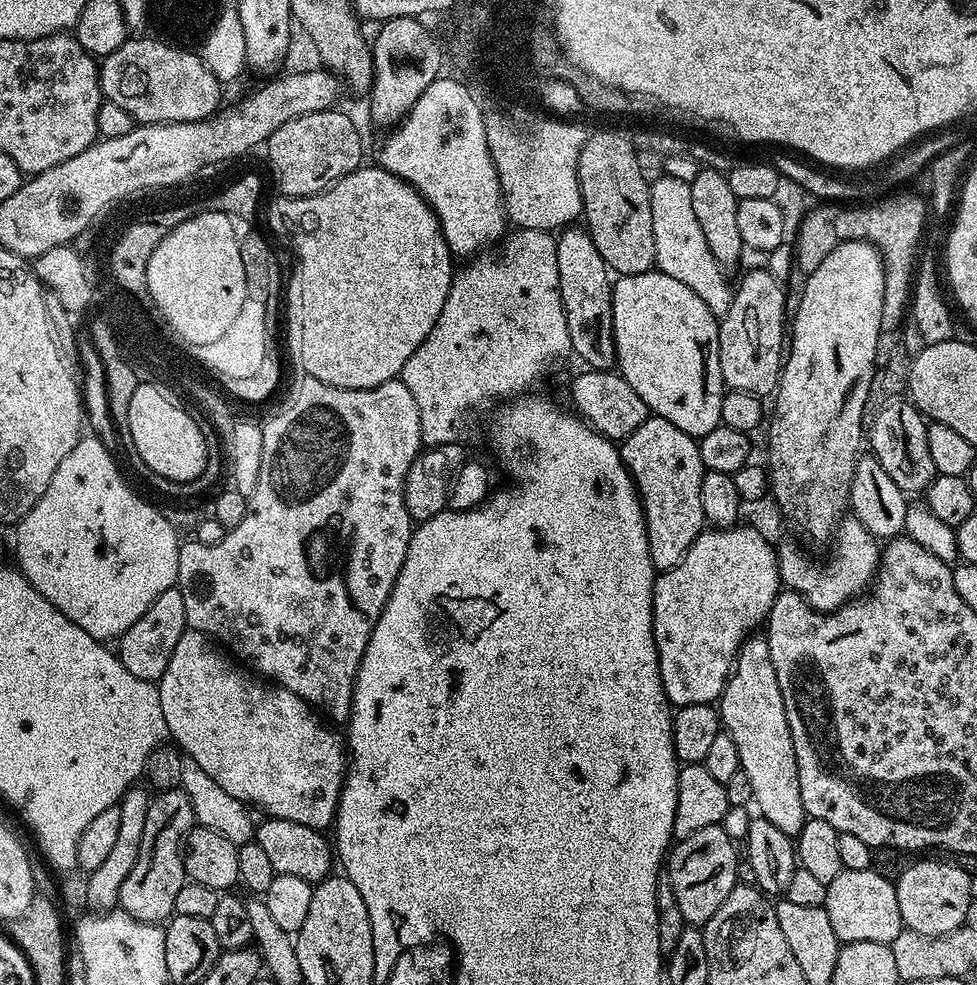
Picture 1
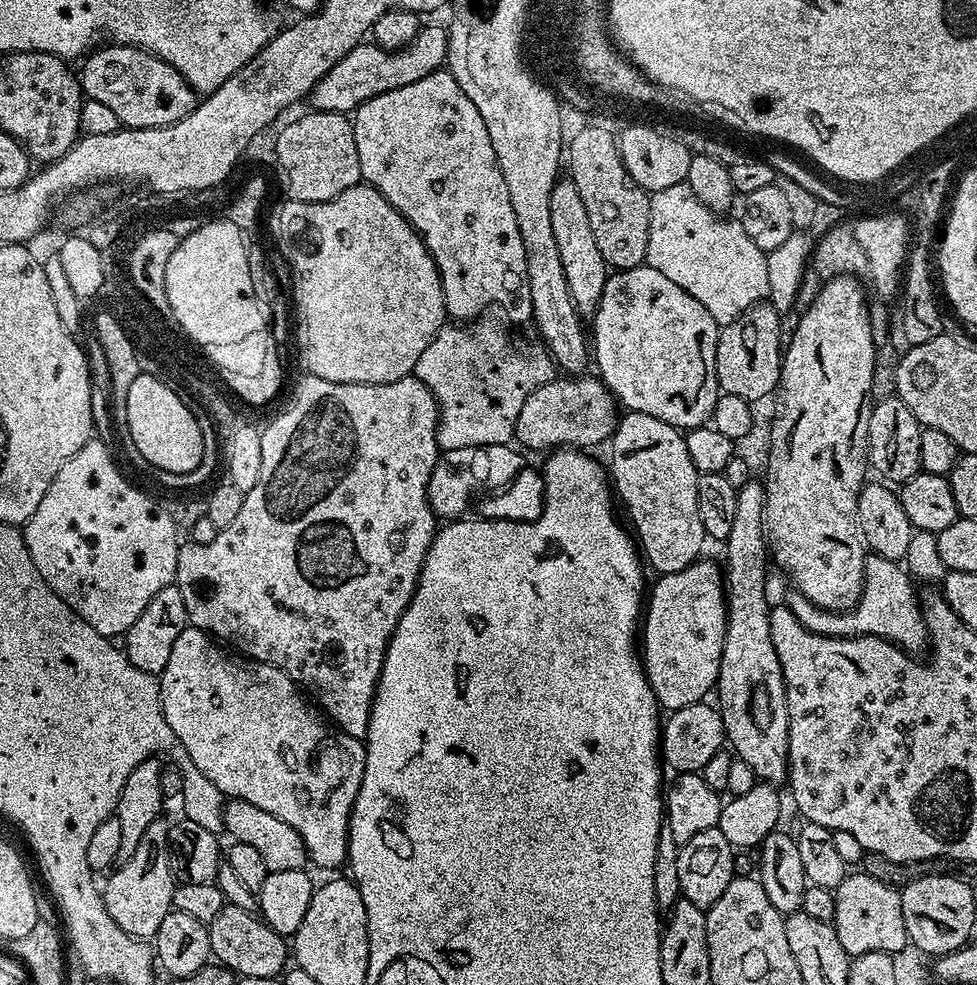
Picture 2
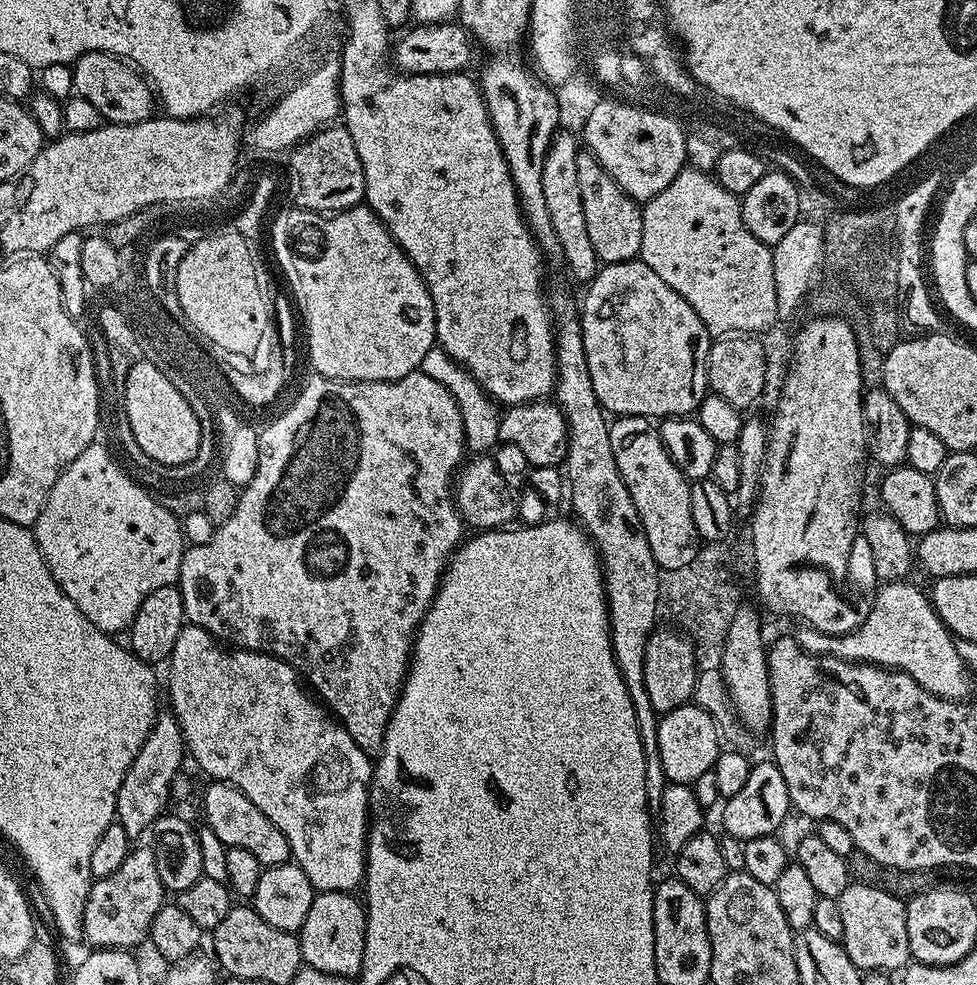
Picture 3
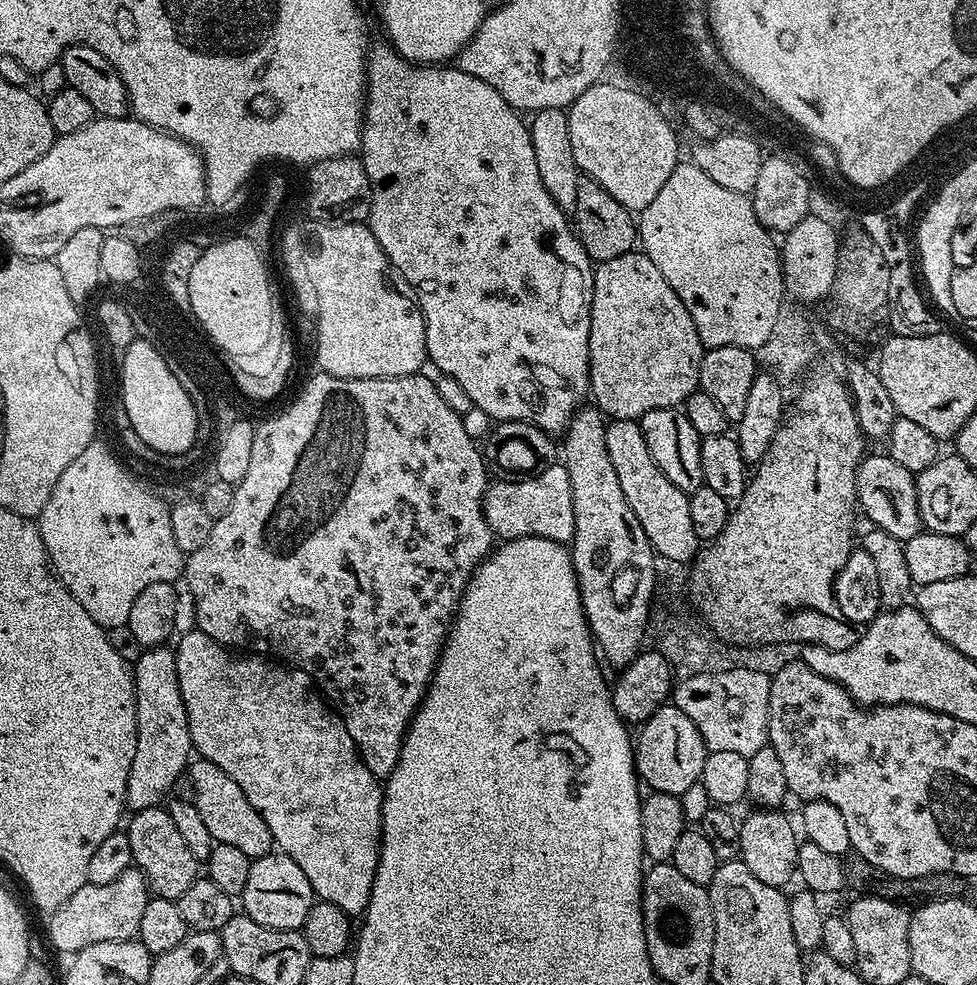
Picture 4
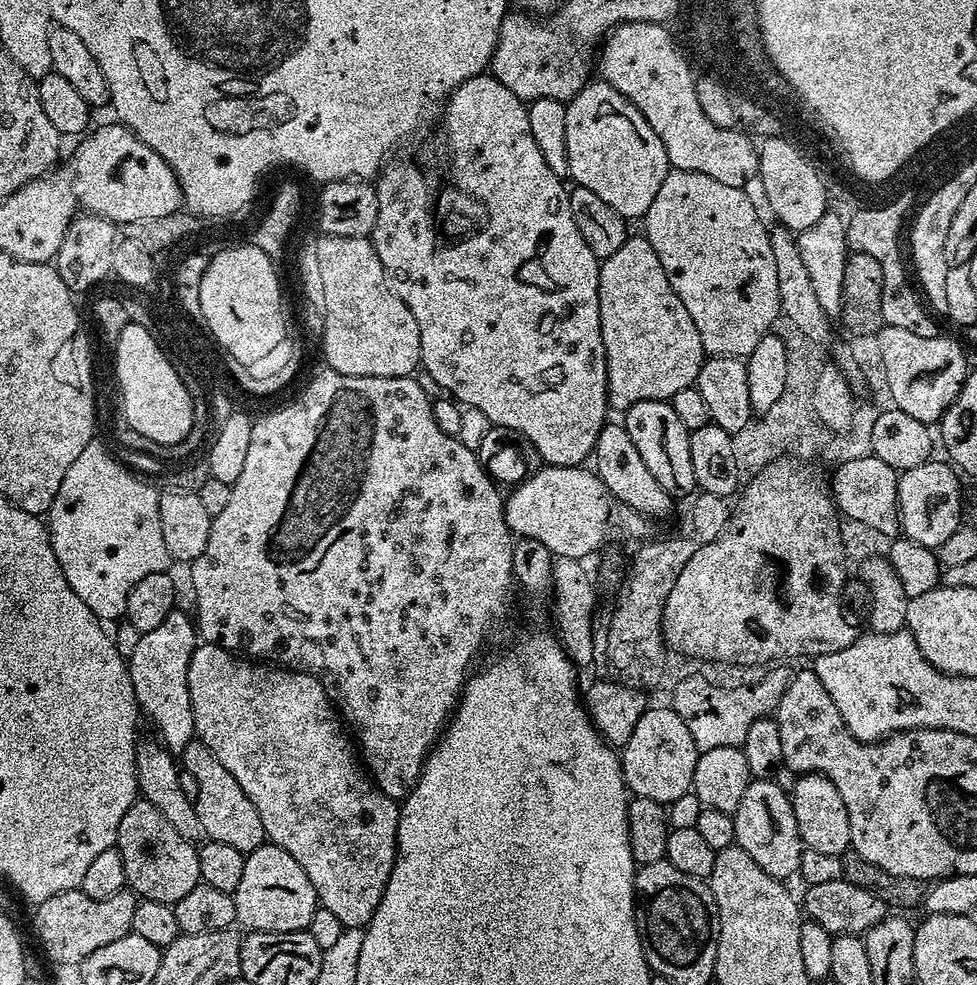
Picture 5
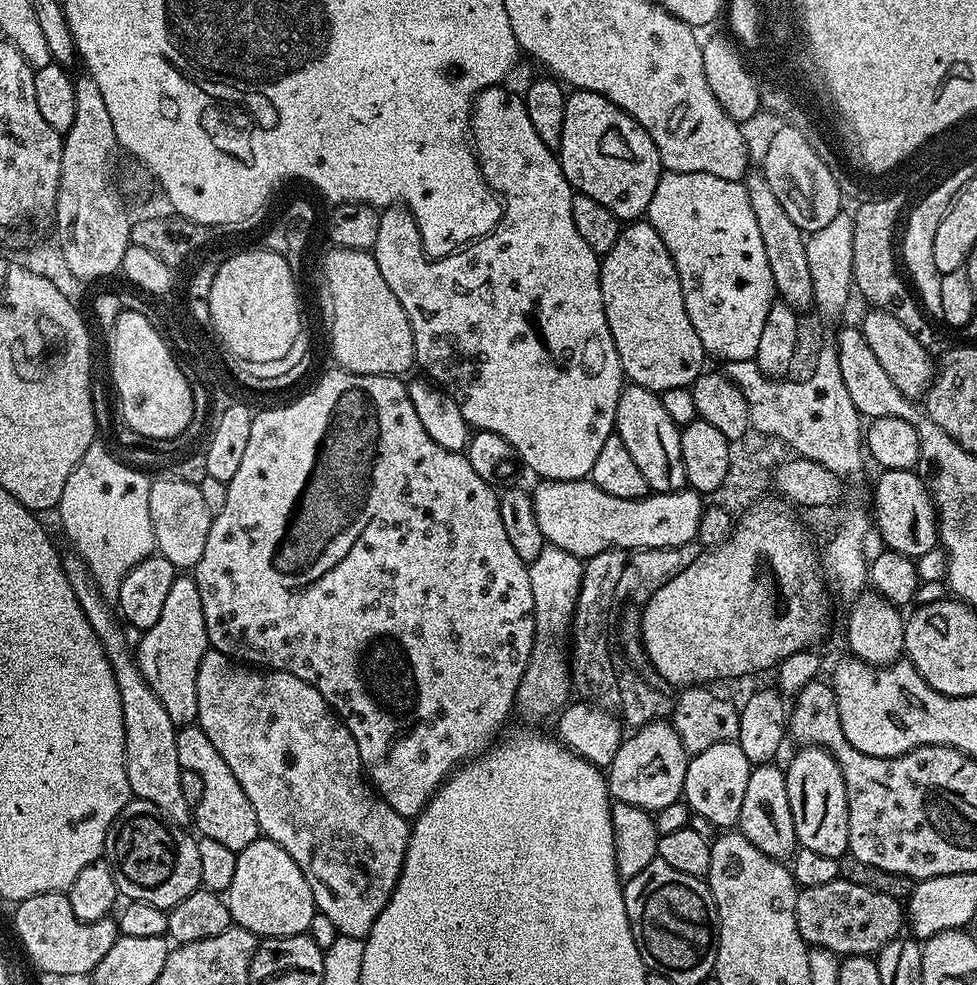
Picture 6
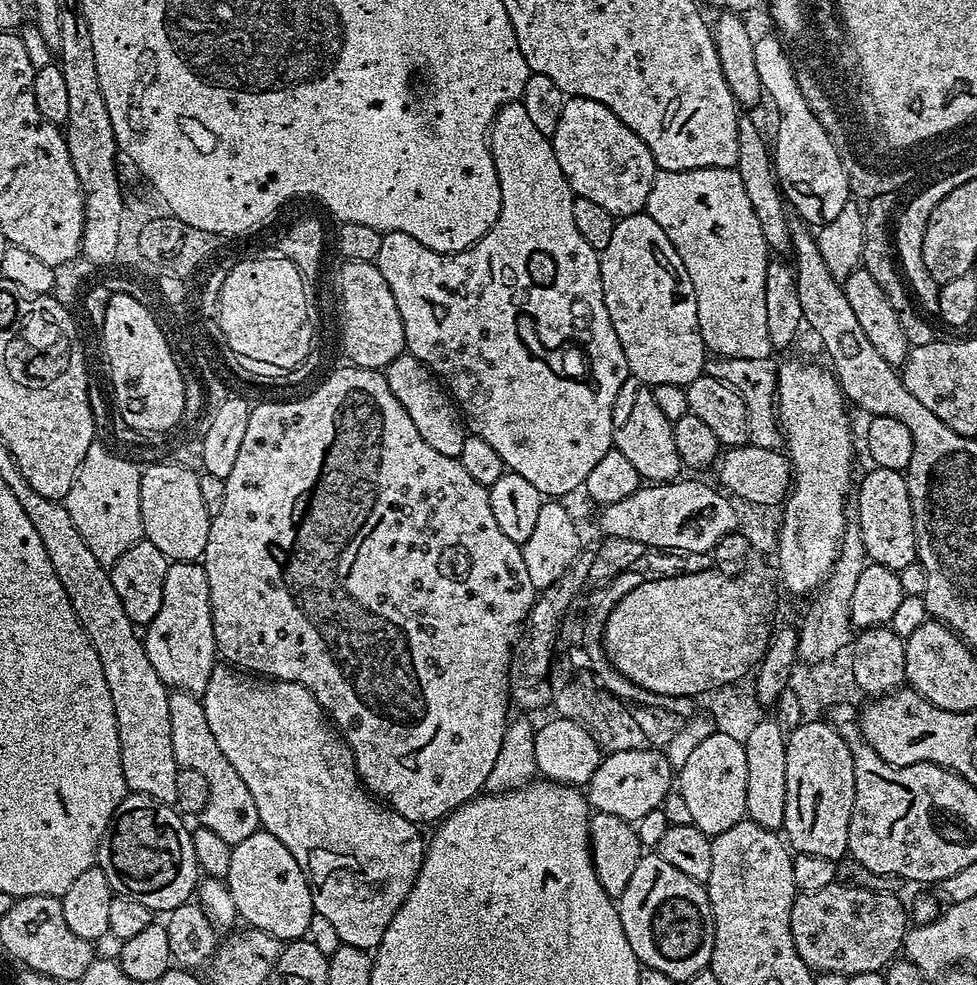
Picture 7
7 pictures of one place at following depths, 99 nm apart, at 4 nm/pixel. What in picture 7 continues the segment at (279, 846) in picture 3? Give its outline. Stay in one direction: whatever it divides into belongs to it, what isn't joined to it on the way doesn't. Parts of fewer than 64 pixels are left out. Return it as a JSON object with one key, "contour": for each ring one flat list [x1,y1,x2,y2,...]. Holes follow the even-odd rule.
{"contour":[[173,691,169,695,170,702,170,742,174,745,174,758,180,768,198,770,198,774,206,777,210,782,210,802,206,802,206,810,202,810,198,817,203,827,214,830,218,838,224,839,233,845,250,838,250,834,261,831,258,818,258,806,254,806,254,797,251,796,246,782,242,782,238,770,230,766,226,754,218,747,214,733,206,722,206,710,197,697,185,692]]}

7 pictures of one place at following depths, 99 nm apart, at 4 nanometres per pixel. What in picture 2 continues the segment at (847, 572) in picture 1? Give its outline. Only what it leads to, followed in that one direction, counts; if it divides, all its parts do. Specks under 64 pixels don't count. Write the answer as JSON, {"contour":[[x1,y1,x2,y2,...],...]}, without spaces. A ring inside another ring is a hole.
{"contour":[[875,554,864,561,864,589,860,600,848,612,831,612,820,608,810,598,806,598,794,587,787,589,782,600,783,607,788,608,814,634,823,636,881,636,891,640,909,654,920,654,929,643,928,628,924,625,924,614,918,603,918,592,912,589,914,580,897,561,887,560]]}

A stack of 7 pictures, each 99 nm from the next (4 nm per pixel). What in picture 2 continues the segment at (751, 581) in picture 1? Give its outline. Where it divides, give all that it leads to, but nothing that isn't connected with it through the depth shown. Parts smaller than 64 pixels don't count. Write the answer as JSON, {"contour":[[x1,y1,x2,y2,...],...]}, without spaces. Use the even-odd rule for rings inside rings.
{"contour":[[701,558,696,563,686,566,686,570,678,570,665,576,657,575,656,585,653,588,651,585,646,596,646,607,642,612,642,663,657,704,669,713,701,703,707,697,704,695,715,689,716,679,720,676,728,605,721,569,716,569,712,564,715,563,711,559]]}

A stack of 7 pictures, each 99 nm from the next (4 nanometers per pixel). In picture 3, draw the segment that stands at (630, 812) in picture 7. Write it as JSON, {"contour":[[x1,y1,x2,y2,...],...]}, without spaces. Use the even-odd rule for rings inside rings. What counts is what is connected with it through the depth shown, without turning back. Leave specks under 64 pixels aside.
{"contour":[[693,702,678,706,659,717,658,753,668,782,691,786,695,780,702,778,702,774,712,770,722,751,720,732,716,729,716,724,717,717]]}

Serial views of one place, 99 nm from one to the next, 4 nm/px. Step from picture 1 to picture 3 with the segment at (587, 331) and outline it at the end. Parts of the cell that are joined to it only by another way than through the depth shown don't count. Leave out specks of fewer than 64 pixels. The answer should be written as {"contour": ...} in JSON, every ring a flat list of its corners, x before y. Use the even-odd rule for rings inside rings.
{"contour":[[557,131,556,137,552,139,548,147,546,162,542,162,542,195,546,198,546,210,550,210,550,223,553,224,554,234,560,243,562,260,568,263,574,279,587,282,596,276,598,261,594,254,594,246,590,243,590,234,586,230,586,213,582,210,582,190,578,190,578,154,580,151,582,151,581,145,571,131]]}

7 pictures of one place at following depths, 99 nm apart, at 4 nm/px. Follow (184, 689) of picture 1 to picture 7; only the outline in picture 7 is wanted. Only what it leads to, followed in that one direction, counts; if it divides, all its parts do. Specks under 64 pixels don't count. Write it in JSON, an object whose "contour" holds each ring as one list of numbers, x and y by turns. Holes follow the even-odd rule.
{"contour":[[220,662,210,674,210,682,206,685,202,703,206,710,206,722,210,725,210,731,214,733,218,747,222,749,222,754,226,754,230,766,234,766,234,770,238,770,242,782,246,782,246,787,254,797,254,806,258,806,261,829,274,834,274,838,278,838,278,842,282,842,282,846,286,846,286,850,290,850,290,854,294,854,298,866,302,866,302,870,308,875,308,884,312,888,313,913,327,918,333,924,341,944,358,946,365,950,375,950,382,942,382,934,386,934,386,926,390,926,394,914,398,914,402,902,406,902,416,881,418,870,424,861,426,840,425,837,420,837,421,829,417,825,411,824,406,818,402,818,402,814,398,814,387,804,381,802,360,783,360,777,356,775,356,763,350,746,344,741,343,735,330,723,324,707,316,701,314,694,310,694,310,690,306,690,306,686,285,680,261,678,251,672]]}

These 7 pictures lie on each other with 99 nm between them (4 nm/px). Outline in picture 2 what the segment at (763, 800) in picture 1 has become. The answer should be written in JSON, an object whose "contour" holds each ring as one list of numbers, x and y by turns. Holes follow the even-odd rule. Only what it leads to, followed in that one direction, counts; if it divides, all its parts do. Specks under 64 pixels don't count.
{"contour":[[749,478,746,486,738,489,736,497,738,506,734,513,734,526,727,540,728,569,725,567,722,572,722,579,726,585,728,621,720,659,720,676,716,679,714,692,715,695,720,695,718,707,731,751,742,762,746,762,750,770,754,770,757,781,780,786,788,779,788,703,782,666,778,662,778,653,775,652,774,642,770,638,770,603,768,604,768,592,764,589,764,583,768,580,768,564,770,568,770,549,764,531,766,494,763,479]]}

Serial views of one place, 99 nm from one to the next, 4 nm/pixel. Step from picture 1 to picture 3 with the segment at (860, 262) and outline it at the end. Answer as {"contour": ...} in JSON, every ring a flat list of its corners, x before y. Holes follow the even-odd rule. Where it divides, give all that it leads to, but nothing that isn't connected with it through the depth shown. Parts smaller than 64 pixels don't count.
{"contour":[[824,314,807,321,809,324,795,337,791,367,785,378,785,386,780,400,774,407,776,417,770,420,768,430,768,453,764,459,764,469,760,475,760,486,752,509,752,564,756,567,756,592,760,600,772,612,780,616,793,616,807,627,822,630,827,636,845,636,864,620,864,612,856,609,854,601,848,597,848,563,852,560,852,547,858,544,858,521,861,519,860,495,864,492,864,463,869,463,868,434,864,424,864,394,866,385,860,373,860,342,853,325,836,314]]}

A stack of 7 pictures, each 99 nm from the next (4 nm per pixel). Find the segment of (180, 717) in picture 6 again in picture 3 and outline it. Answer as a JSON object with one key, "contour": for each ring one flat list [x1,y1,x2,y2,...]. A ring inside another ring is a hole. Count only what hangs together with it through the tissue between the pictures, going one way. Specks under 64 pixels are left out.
{"contour":[[161,711,146,742,142,742,142,750,138,750,134,762,130,762,126,778,122,778,122,786,118,786,115,823,120,824,128,836,139,838,143,832,147,833,151,829,156,819,165,815,167,808,164,807,172,800,174,774,182,770,183,764,180,763,183,760,186,760,186,749,180,723,171,711]]}

